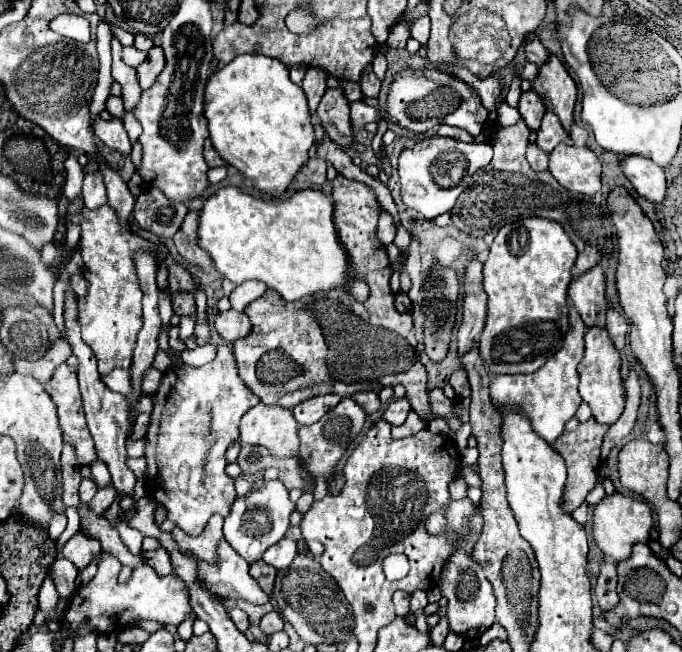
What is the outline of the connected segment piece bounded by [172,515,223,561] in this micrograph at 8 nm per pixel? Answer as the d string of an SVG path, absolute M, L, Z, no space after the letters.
M213 515L207 523L207 529L201 535L187 535L181 528L176 526L172 531L172 536L182 552L195 553L197 557L209 561L209 559L215 557L213 551L215 551L219 539L223 537L221 529L223 529L223 519Z

